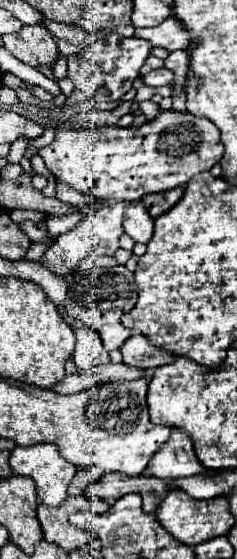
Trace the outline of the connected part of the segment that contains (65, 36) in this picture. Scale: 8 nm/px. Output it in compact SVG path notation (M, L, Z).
M43 19L45 29L55 37L59 53L69 57L69 55L77 55L83 49L87 49L87 45L91 45L95 41L93 35L89 35L85 29L79 29L75 25L67 25L67 23L57 23L51 19Z

